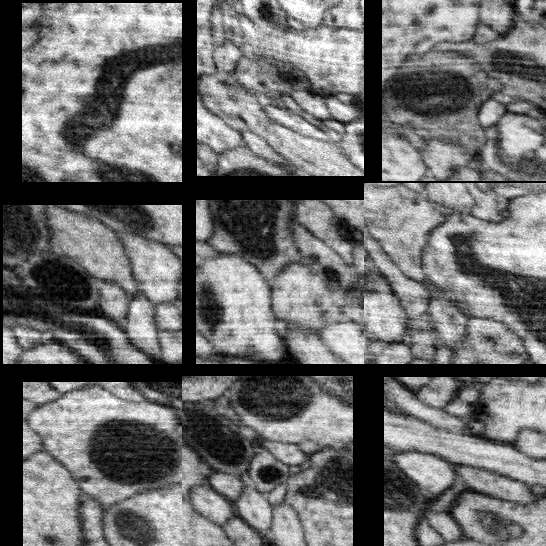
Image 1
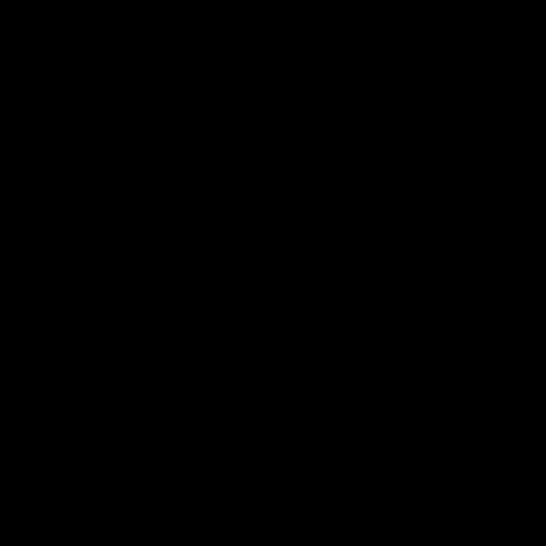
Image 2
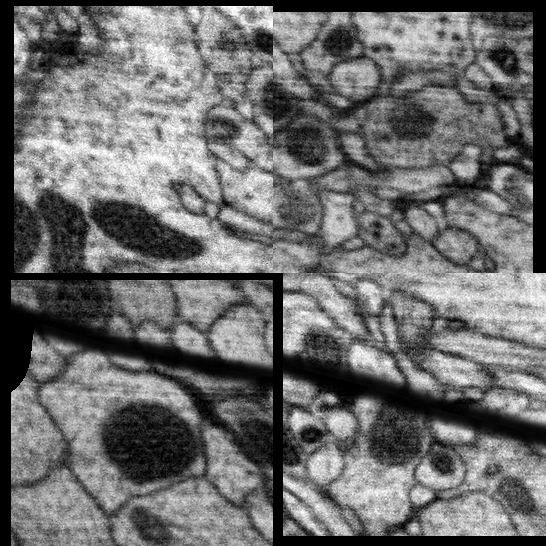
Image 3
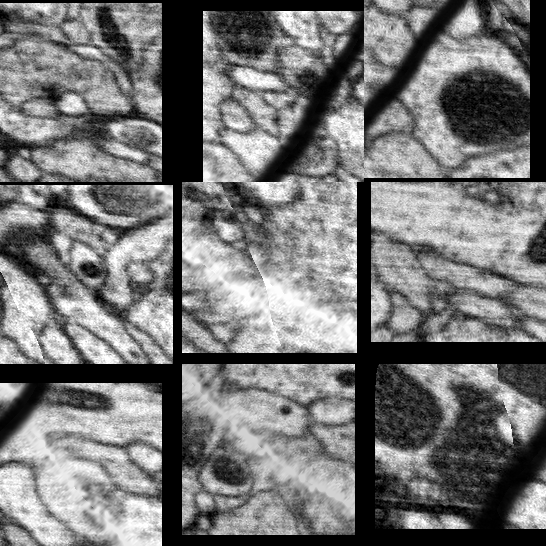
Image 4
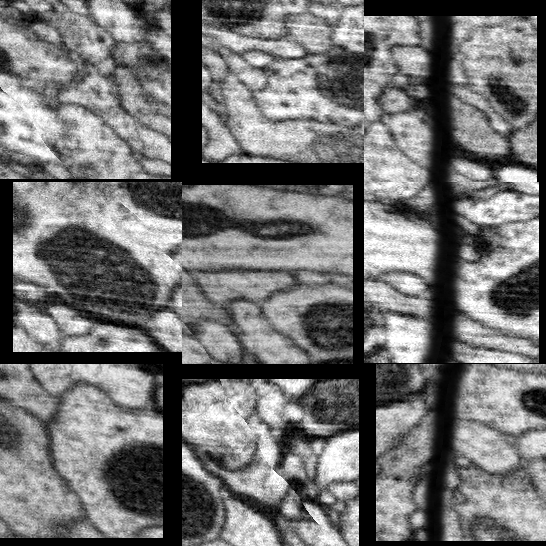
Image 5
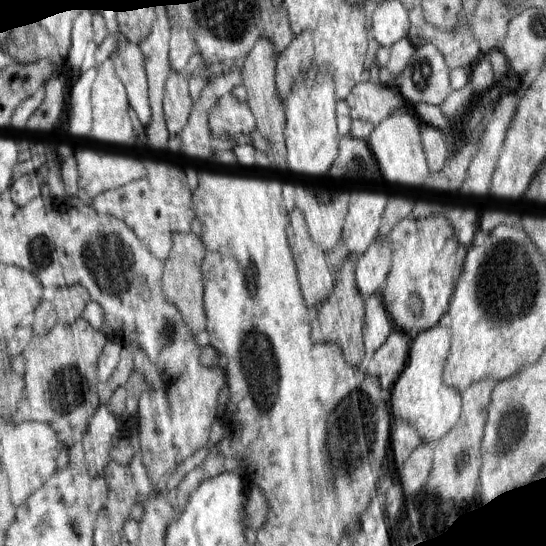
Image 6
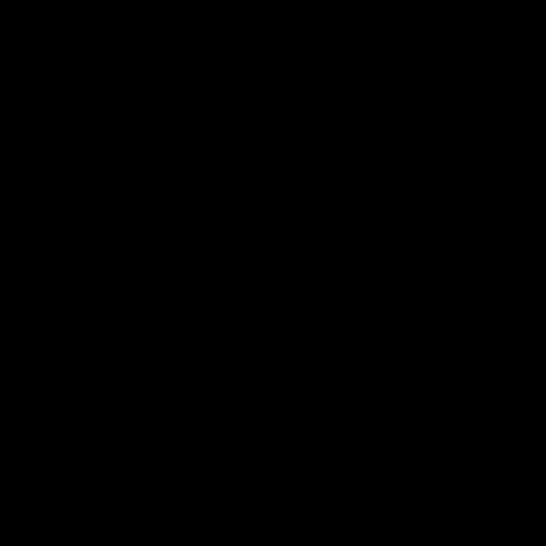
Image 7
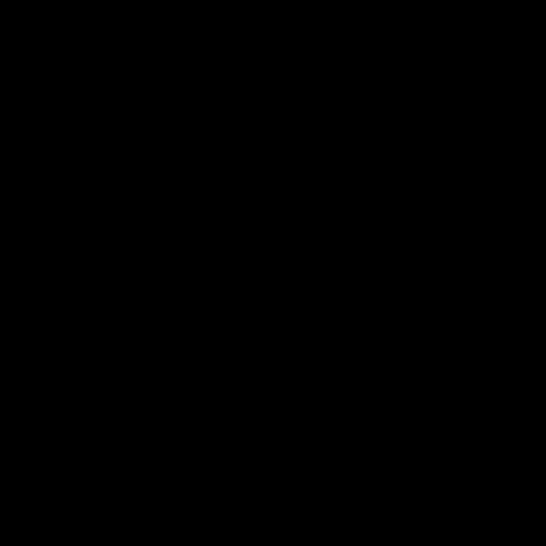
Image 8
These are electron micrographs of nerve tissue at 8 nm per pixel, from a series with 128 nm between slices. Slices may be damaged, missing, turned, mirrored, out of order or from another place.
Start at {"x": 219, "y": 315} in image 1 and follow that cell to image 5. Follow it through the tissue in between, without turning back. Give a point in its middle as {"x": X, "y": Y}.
{"x": 278, "y": 354}

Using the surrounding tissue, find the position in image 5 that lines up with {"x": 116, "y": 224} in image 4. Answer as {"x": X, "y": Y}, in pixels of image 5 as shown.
{"x": 323, "y": 433}

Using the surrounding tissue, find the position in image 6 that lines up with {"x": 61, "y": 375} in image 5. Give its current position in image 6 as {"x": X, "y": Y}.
{"x": 438, "y": 414}

